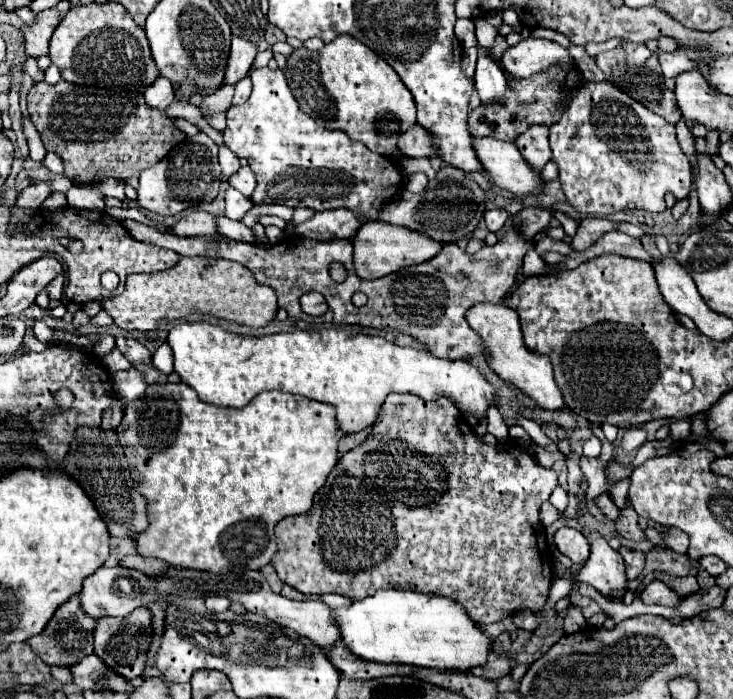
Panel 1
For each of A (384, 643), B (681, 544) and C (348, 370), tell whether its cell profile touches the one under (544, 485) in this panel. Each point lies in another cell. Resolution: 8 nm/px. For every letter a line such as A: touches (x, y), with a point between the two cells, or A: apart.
A: touches (425, 593)
B: apart
C: touches (421, 398)

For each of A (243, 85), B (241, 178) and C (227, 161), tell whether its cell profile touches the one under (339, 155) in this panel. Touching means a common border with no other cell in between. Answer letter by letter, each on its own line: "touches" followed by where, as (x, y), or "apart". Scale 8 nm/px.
A: touches (250, 92)
B: touches (255, 179)
C: touches (232, 150)

